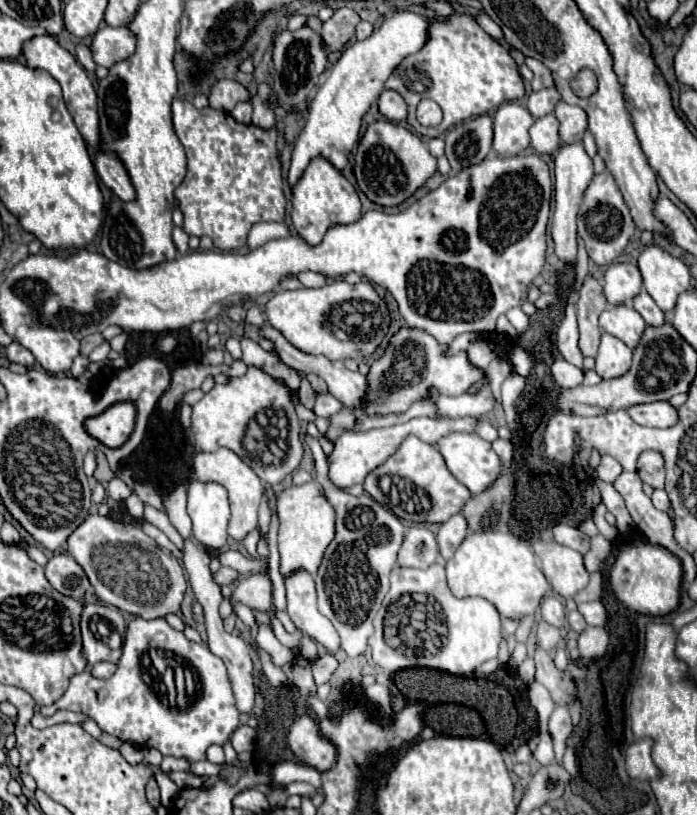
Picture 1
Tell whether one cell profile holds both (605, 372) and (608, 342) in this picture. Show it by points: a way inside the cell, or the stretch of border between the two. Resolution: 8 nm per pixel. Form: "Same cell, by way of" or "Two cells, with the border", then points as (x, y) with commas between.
Same cell, by way of (607, 357)

